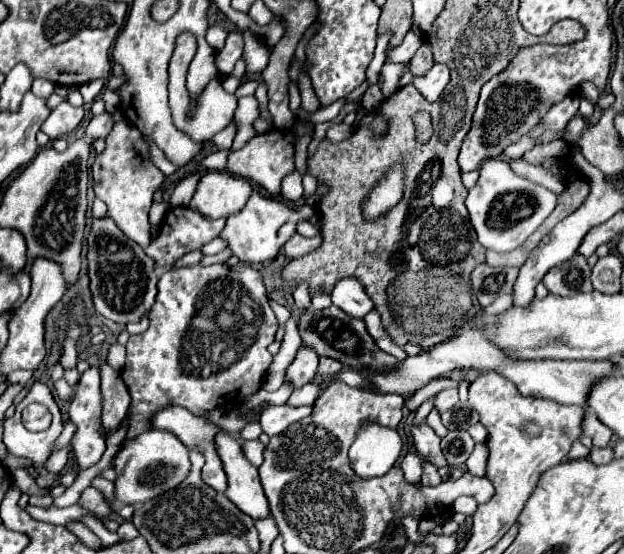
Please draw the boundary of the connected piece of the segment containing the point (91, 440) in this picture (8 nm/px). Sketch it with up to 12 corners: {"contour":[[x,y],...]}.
{"contour":[[100,369],[80,375],[68,417],[80,469],[106,449]]}

